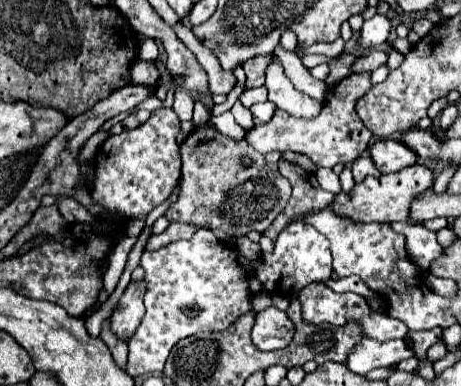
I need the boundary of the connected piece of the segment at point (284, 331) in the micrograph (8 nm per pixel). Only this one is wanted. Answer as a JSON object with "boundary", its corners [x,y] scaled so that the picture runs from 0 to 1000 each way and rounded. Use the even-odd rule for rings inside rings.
{"boundary":[[[577,798],[555,808],[555,834],[547,850],[547,886],[560,907],[607,907],[633,886],[638,839],[625,829],[620,808],[603,798]]]}

